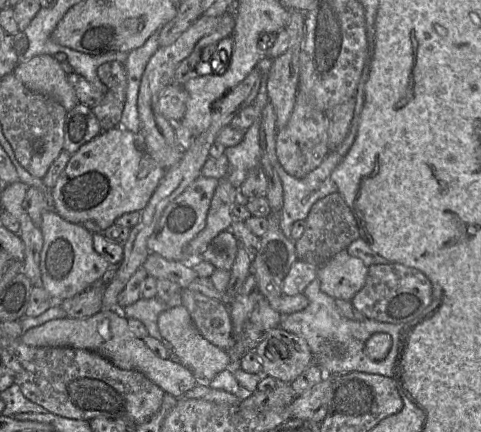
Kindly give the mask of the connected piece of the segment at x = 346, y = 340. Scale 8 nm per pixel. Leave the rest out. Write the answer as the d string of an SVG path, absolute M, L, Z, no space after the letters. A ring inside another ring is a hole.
M318 279L312 281L303 294L308 298L308 306L302 311L282 316L279 328L306 340L313 355L313 362L318 364L325 376L334 376L337 373L363 372L394 378L394 366L403 328L402 324L378 322L367 318L363 321L345 318L337 309L335 299L322 292ZM376 333L387 333L392 337L391 349L388 355L380 361L371 360L364 352L365 342ZM326 341L332 343L332 348L330 345L326 345Z

